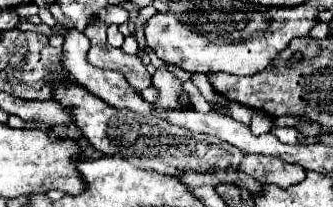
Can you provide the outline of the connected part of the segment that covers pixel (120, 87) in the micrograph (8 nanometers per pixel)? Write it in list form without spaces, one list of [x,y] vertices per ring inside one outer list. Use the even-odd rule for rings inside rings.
[[[66,30],[66,40],[62,44],[62,68],[70,74],[70,78],[80,84],[82,88],[86,88],[88,92],[92,92],[94,96],[102,98],[106,104],[114,106],[114,108],[128,108],[128,110],[134,110],[134,112],[140,112],[144,118],[150,118],[152,116],[152,104],[144,102],[138,92],[126,82],[124,76],[120,76],[120,72],[112,72],[112,70],[102,70],[102,68],[96,68],[92,64],[88,64],[86,60],[86,52],[84,52],[84,34],[78,32],[78,30]]]

